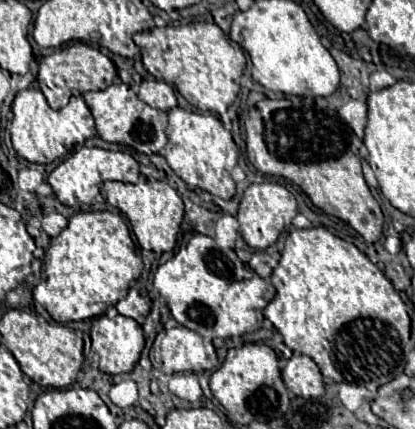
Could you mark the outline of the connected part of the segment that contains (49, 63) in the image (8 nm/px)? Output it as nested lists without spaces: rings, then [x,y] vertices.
[[[70,44],[54,54],[46,56],[40,62],[38,70],[38,84],[49,106],[59,109],[68,104],[72,96],[82,96],[90,90],[104,90],[116,82],[116,66],[114,62],[104,56],[100,50],[90,48],[88,44]]]

